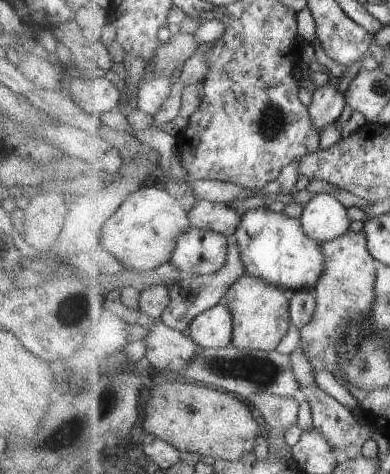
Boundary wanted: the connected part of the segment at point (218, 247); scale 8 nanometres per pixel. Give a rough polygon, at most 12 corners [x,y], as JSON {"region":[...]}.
{"region":[[193,225],[170,263],[199,276],[229,261],[227,235]]}

